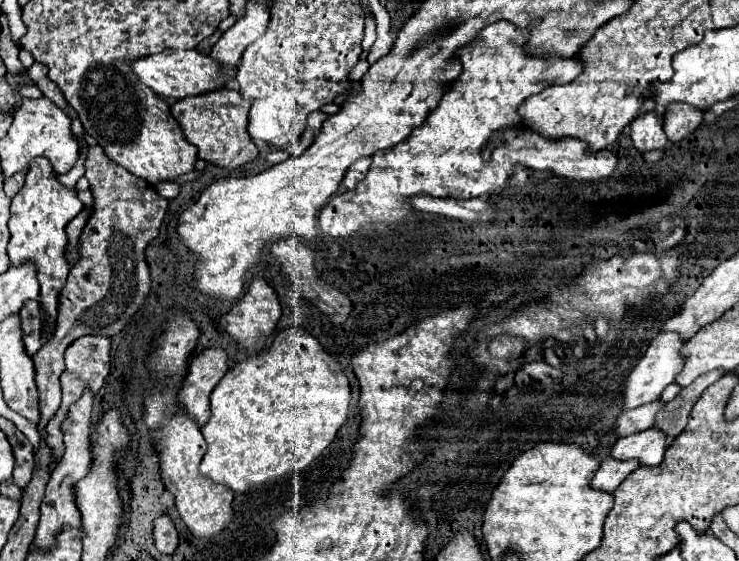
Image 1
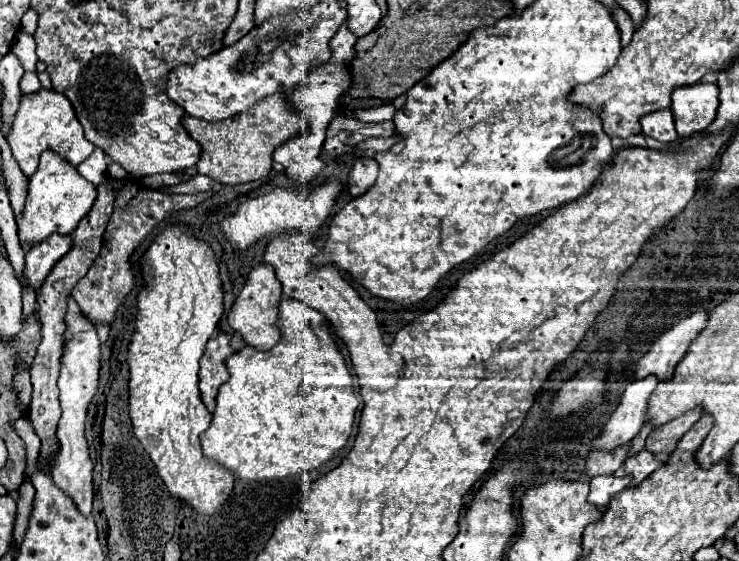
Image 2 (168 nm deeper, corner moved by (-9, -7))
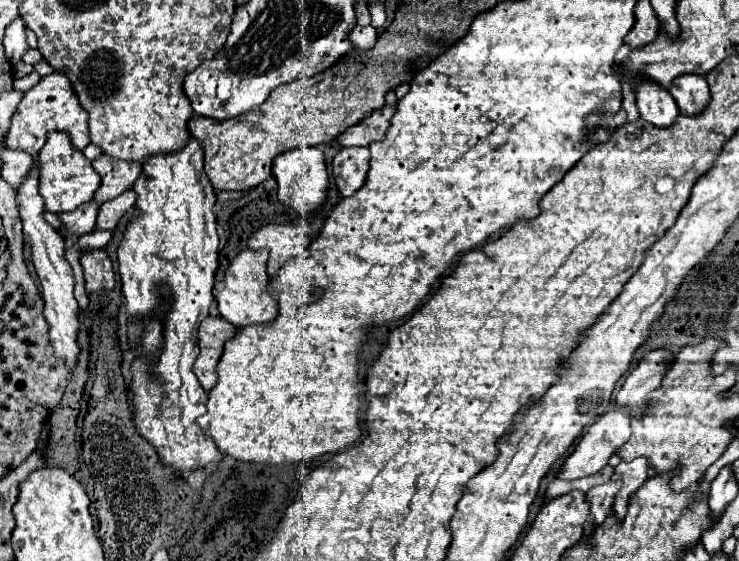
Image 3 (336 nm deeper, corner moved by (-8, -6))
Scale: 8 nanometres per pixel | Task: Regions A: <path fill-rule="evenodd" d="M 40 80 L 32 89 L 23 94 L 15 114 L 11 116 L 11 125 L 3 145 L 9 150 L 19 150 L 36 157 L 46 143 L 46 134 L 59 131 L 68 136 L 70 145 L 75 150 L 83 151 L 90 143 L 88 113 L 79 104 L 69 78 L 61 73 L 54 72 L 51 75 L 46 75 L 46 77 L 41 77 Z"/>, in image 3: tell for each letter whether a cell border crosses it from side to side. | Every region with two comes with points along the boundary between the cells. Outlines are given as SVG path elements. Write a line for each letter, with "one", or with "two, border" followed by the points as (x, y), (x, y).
A: one

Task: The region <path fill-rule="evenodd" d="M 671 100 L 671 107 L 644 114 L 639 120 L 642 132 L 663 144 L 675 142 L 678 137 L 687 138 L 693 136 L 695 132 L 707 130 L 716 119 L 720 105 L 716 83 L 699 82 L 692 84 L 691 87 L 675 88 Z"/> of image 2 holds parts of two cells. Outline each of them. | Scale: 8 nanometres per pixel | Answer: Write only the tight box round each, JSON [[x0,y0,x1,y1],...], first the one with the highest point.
[[671,82,720,138],[639,107,679,144]]

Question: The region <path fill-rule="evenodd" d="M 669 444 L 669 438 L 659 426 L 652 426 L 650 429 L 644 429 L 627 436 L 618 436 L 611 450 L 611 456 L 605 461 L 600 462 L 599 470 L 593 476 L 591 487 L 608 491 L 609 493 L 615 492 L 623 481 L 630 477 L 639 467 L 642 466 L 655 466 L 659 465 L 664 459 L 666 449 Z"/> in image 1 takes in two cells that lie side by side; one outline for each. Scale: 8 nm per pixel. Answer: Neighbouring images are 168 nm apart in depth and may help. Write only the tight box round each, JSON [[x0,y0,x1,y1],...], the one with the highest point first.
[[611,426,669,466],[591,457,642,493]]

